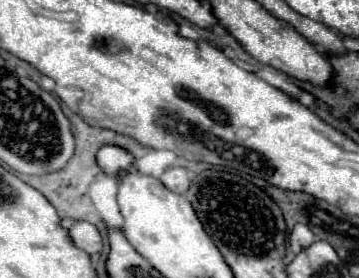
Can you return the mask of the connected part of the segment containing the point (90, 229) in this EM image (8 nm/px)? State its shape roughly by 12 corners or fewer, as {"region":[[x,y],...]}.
{"region":[[75,222],[69,238],[87,254],[101,252],[103,238],[89,222]]}

